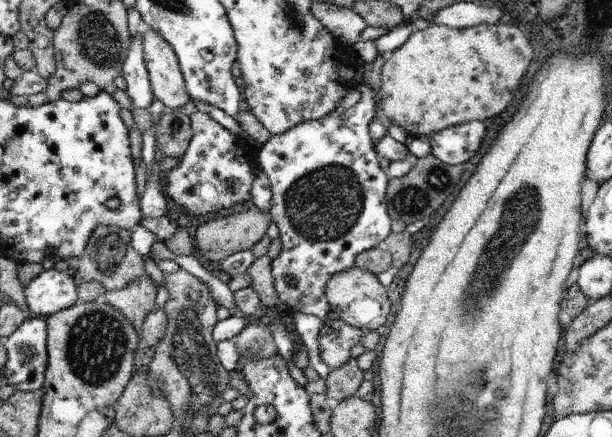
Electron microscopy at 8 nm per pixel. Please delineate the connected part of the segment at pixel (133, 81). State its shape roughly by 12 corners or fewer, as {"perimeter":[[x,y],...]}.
{"perimeter":[[142,33],[132,37],[122,76],[130,111],[155,97],[143,53]]}

